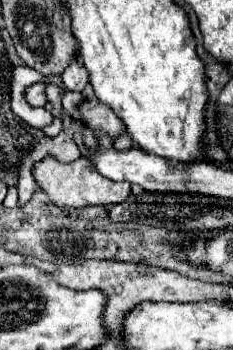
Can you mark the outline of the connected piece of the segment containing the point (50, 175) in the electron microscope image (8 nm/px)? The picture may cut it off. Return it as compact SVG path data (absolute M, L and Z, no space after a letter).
M49 156L49 158L35 164L33 178L35 178L37 186L59 208L81 208L81 206L95 206L95 204L111 206L111 204L125 202L127 196L131 194L127 182L113 182L113 180L99 176L99 172L95 172L95 166L83 156L71 164L61 164Z

